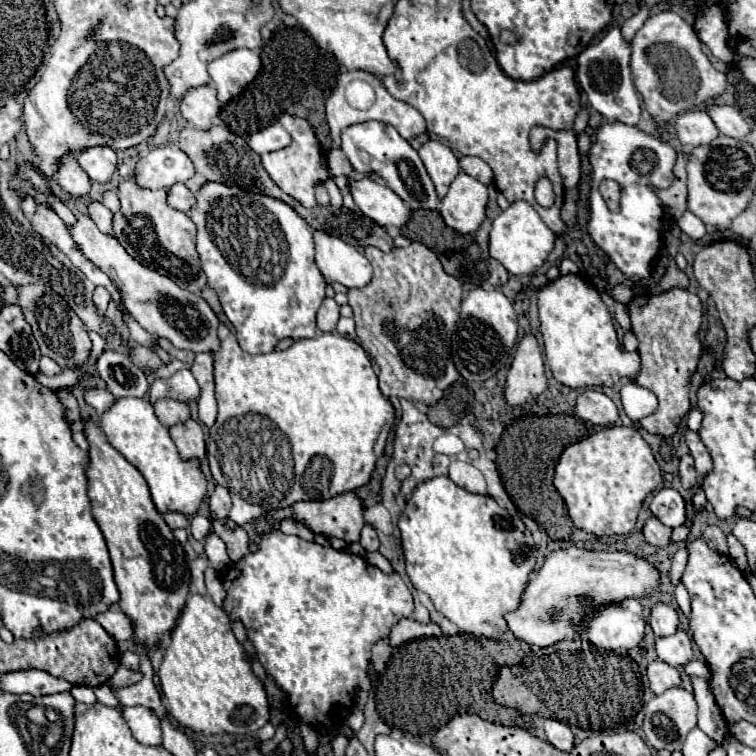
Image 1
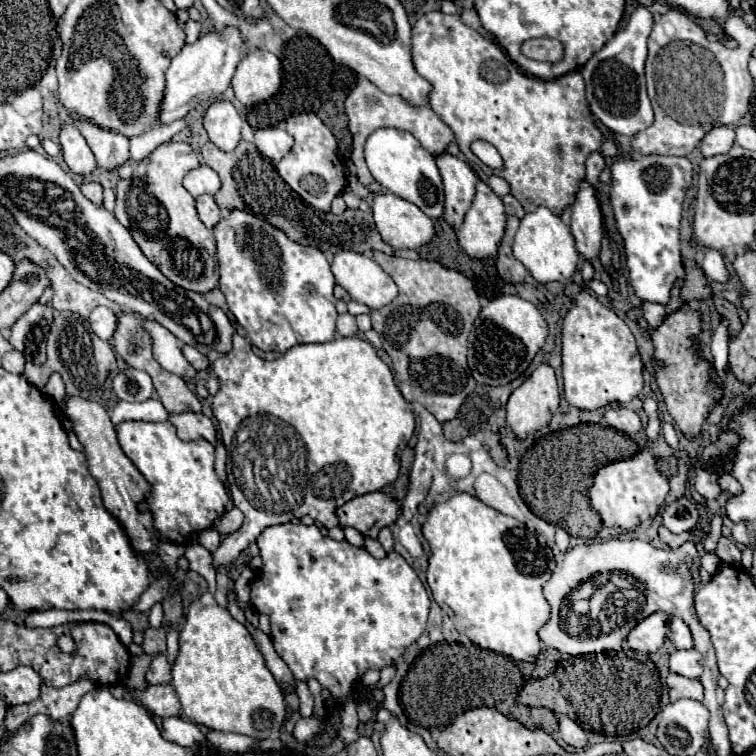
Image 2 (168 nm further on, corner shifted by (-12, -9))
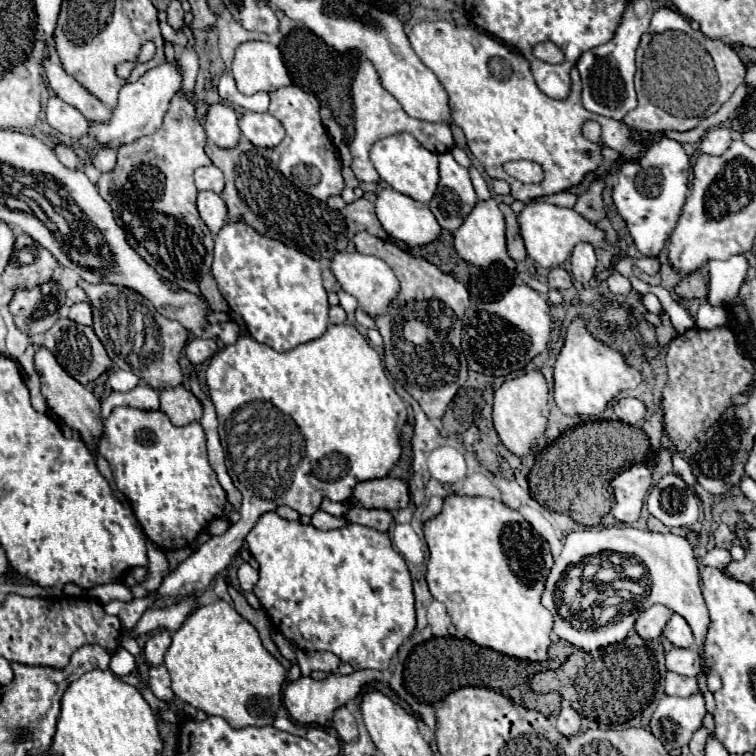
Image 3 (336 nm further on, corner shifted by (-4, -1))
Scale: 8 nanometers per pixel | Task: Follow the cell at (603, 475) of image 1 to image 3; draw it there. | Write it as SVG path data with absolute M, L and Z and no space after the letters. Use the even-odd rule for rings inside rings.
M638 463L622 471L614 481L614 497L616 505L612 507L612 515L616 521L622 523L634 523L640 517L642 501L648 493L648 487L652 485L652 473L646 465Z

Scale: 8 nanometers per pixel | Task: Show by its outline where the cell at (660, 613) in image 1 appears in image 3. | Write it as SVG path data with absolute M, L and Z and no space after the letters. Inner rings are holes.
M672 615L672 619L668 621L664 633L662 633L674 647L694 647L694 635L690 625L686 623L684 617L680 615Z

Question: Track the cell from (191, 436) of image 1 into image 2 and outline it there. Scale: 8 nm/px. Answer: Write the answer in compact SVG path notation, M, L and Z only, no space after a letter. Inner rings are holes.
M180 413L180 415L170 415L168 421L176 427L178 437L182 441L198 441L206 439L210 443L216 443L216 427L208 417L202 413Z

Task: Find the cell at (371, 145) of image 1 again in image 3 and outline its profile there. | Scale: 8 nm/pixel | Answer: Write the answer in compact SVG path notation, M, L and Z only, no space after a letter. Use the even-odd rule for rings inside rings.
M398 133L398 135L390 135L386 139L380 139L380 143L374 143L374 147L370 151L370 159L372 159L380 179L386 181L392 189L396 189L420 203L428 203L434 197L436 187L438 187L438 157L436 157L436 153L422 147L412 135Z

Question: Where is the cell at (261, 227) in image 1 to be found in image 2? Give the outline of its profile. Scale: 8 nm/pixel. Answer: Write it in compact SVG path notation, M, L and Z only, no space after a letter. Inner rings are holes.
M242 209L224 211L214 227L214 237L220 265L218 287L254 347L264 353L282 353L300 343L334 339L338 313L332 291L336 283L320 249L292 241L282 229Z

